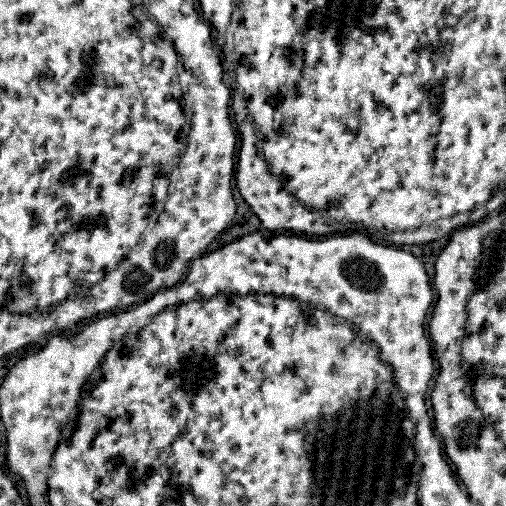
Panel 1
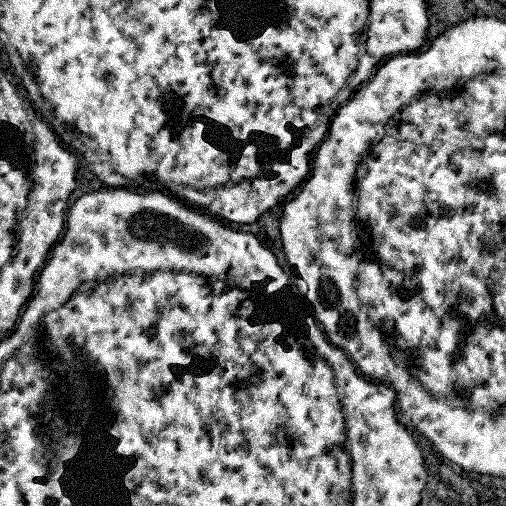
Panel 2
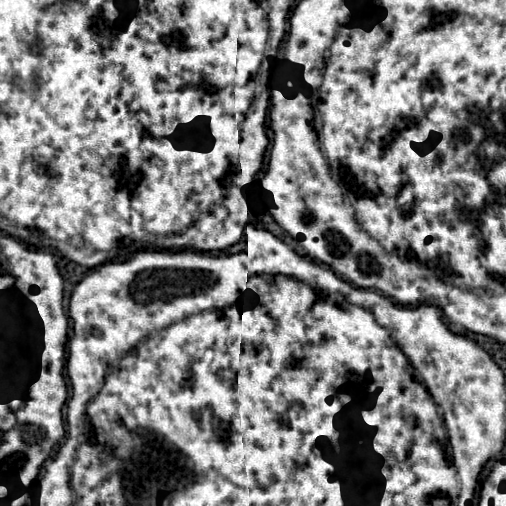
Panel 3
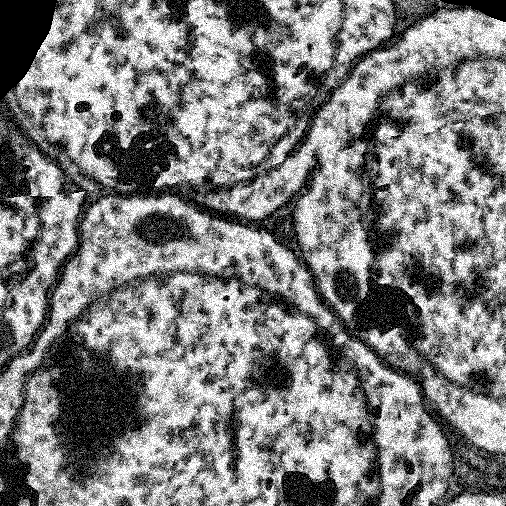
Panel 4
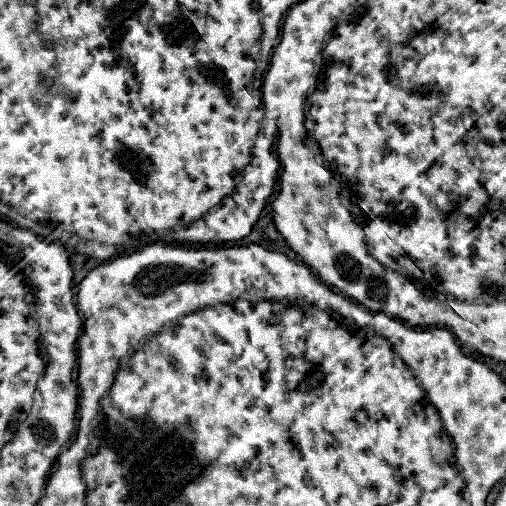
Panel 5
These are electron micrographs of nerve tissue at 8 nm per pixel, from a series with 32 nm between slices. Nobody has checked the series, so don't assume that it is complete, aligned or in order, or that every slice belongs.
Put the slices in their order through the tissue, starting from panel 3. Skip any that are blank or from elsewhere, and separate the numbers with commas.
3, 2, 5, 4, 1

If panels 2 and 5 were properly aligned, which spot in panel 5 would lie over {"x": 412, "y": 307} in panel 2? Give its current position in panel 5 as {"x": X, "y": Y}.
{"x": 411, "y": 228}

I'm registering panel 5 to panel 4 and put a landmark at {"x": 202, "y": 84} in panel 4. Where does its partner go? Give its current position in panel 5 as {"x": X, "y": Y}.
{"x": 165, "y": 114}

